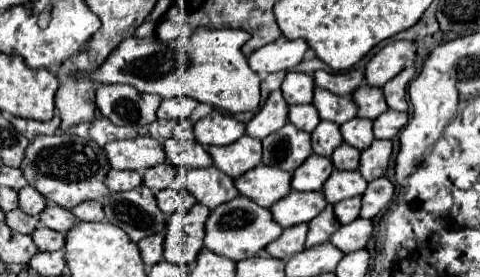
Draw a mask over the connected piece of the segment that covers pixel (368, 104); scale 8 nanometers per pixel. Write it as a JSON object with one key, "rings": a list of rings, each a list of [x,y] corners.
{"rings":[[[364,83],[360,89],[356,89],[356,93],[352,93],[352,99],[360,107],[358,115],[366,117],[366,119],[376,119],[378,115],[382,115],[388,109],[382,87],[372,87],[372,85]]]}

